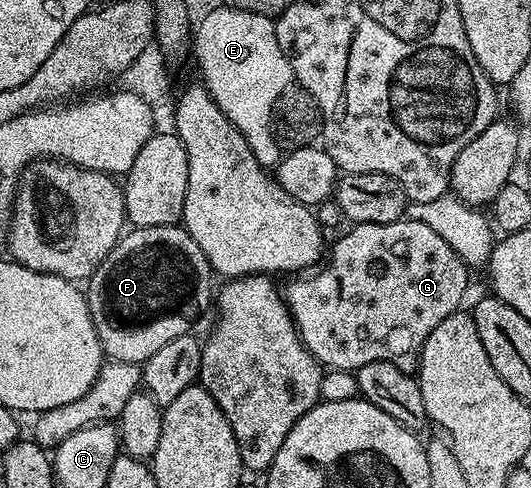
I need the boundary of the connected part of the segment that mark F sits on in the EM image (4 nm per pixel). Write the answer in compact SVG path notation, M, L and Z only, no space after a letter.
M182 224L144 229L135 227L130 231L120 236L113 251L109 251L109 255L91 274L85 285L85 296L93 327L103 345L104 354L112 361L142 363L149 359L149 355L155 354L163 344L169 343L169 339L177 339L177 335L192 332L191 324L198 319L203 304L210 297L212 300L213 270L201 247L197 247L197 243Z

